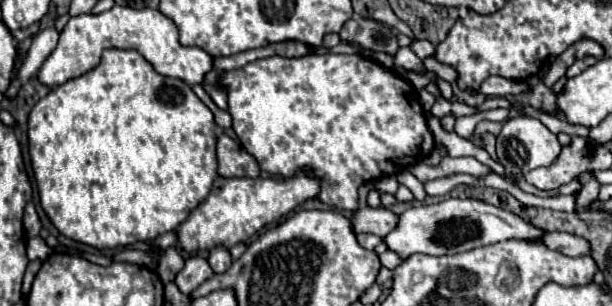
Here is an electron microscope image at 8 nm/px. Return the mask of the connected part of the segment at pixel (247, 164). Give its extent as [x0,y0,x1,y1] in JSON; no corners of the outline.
[217,134,259,178]

